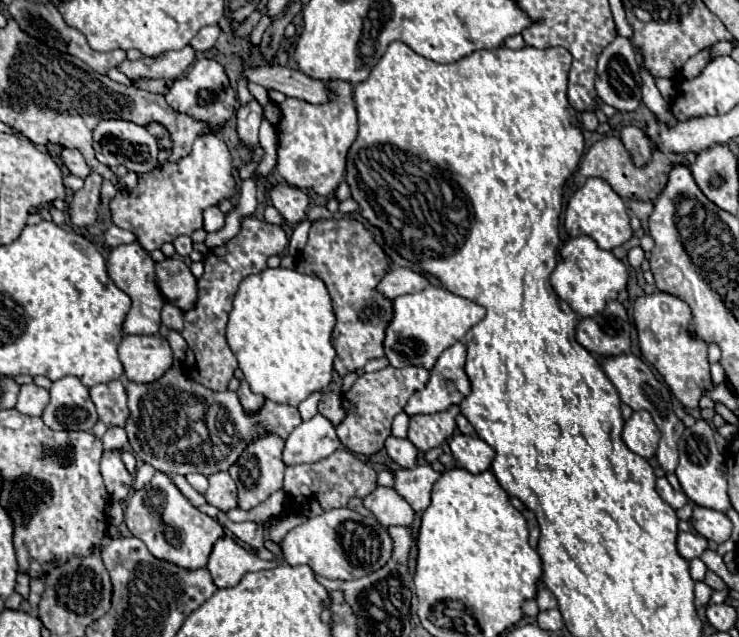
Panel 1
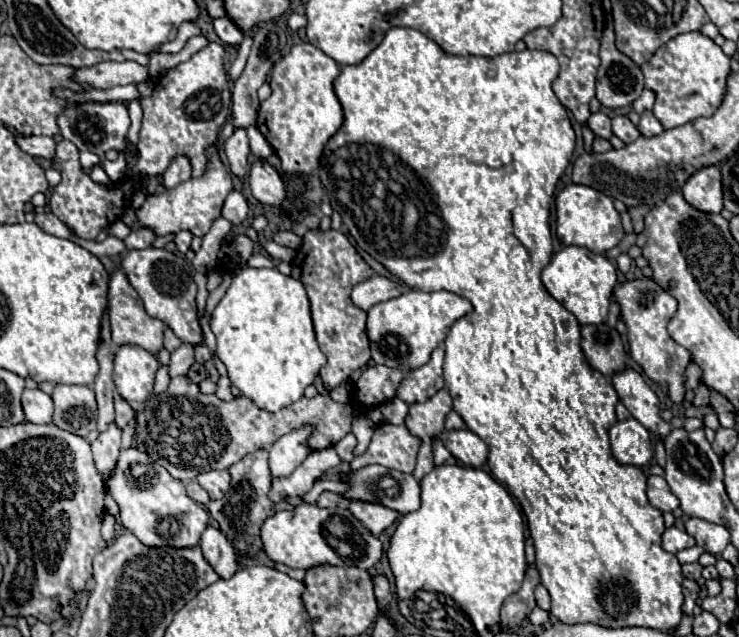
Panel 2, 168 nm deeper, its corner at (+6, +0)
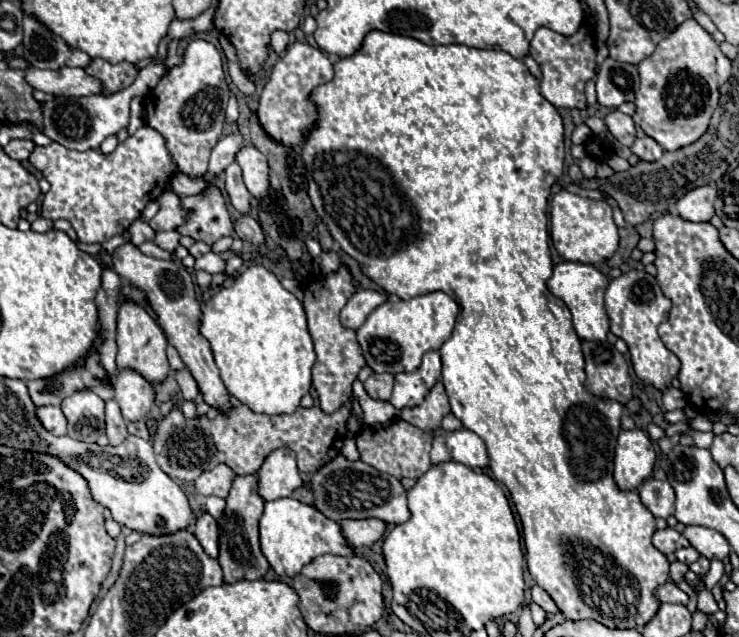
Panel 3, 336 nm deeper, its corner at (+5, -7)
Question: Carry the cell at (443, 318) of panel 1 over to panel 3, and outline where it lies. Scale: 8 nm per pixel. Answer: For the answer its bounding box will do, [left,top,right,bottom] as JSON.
[356,292,458,372]

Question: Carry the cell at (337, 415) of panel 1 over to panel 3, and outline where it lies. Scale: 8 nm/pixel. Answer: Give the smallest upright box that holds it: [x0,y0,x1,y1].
[152,406,350,482]

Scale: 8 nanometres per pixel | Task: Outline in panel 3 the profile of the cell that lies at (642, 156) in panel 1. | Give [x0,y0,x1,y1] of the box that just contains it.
[604,110,636,146]

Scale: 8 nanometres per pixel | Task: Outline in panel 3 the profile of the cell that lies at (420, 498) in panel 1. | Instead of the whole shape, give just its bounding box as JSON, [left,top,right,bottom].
[310,454,408,526]

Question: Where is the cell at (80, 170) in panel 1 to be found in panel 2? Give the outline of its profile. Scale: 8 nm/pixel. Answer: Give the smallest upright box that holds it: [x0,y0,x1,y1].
[17,135,57,161]

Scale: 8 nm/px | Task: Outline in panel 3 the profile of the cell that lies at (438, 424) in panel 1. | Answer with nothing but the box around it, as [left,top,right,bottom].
[400,380,450,430]

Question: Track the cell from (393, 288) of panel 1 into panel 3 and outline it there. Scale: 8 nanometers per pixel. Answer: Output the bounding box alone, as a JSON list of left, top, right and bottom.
[340,290,386,330]

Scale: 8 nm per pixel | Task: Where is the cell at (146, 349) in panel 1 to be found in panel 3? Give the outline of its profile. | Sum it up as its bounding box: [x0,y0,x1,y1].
[114,370,154,422]

